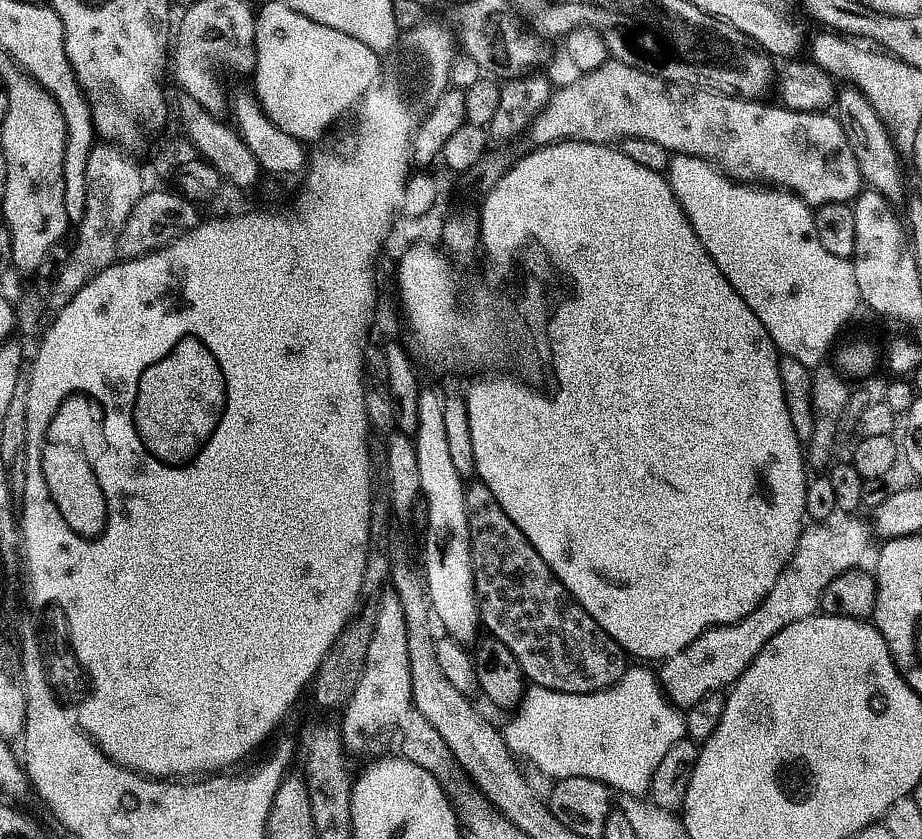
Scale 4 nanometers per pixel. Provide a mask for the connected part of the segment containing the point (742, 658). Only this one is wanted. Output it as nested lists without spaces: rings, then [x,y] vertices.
[[[836,514],[833,517],[833,520],[825,524],[805,527],[798,542],[798,550],[778,582],[774,582],[774,590],[766,594],[766,598],[745,620],[739,620],[737,624],[726,624],[722,628],[711,628],[702,634],[702,638],[692,643],[692,652],[682,650],[682,654],[661,667],[664,669],[659,669],[660,683],[668,699],[677,708],[693,708],[702,702],[702,698],[731,689],[754,662],[752,652],[762,654],[766,642],[770,642],[774,634],[786,630],[786,626],[794,622],[802,622],[802,618],[817,615],[826,586],[830,586],[834,578],[855,572],[863,565],[860,563],[874,541],[873,529],[869,525],[867,528],[862,521],[856,520],[860,518],[852,514]]]

